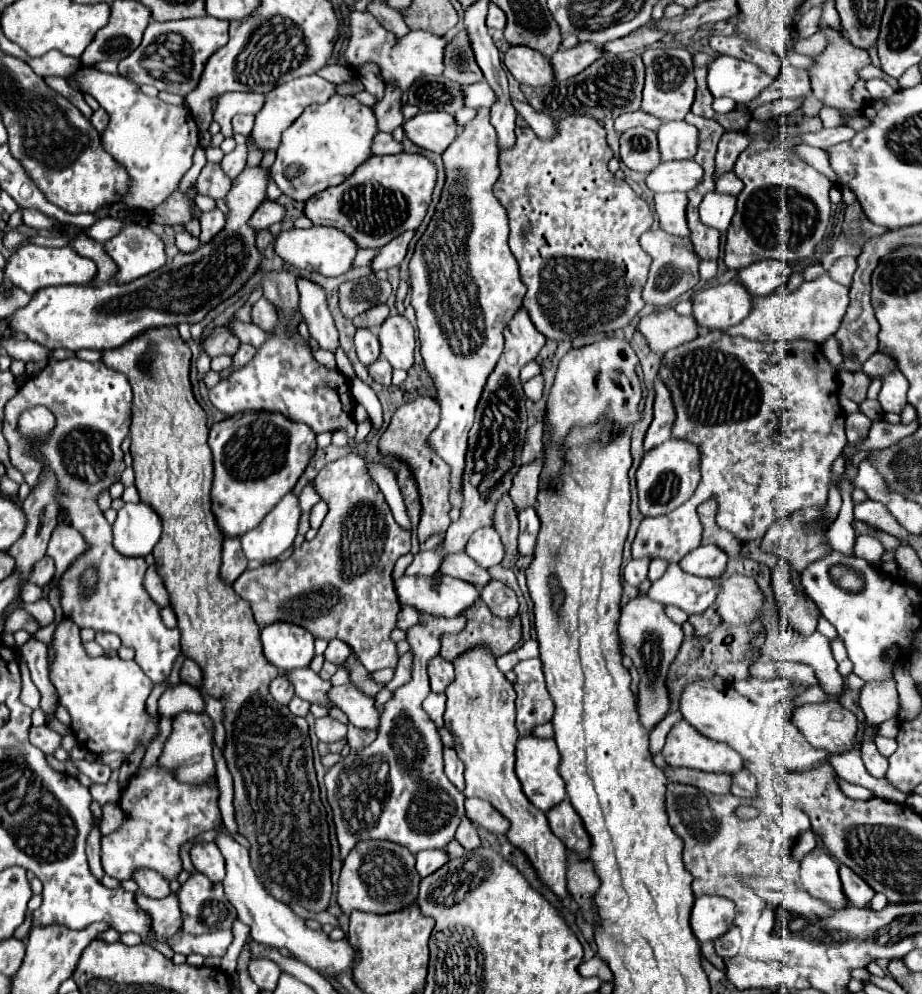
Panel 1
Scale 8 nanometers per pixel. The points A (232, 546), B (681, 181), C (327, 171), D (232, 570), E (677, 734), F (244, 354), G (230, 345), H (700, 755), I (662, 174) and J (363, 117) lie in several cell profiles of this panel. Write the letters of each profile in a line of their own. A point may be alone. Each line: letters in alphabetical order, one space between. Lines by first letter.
A D
B I
C J
E H
F
G

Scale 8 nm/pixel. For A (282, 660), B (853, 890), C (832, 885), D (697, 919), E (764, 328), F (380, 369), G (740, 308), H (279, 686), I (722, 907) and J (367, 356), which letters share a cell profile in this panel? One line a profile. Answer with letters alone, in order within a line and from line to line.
A
B
C
D I
E
F
G
H
J

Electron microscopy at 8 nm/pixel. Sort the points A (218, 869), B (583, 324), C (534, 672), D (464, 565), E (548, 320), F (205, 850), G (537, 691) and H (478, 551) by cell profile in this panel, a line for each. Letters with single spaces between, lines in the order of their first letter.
A F
B E
C G
D
H

